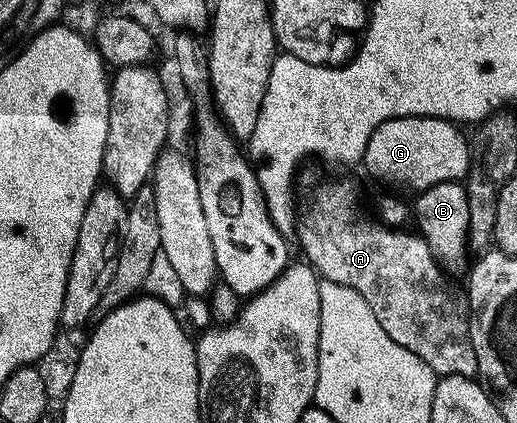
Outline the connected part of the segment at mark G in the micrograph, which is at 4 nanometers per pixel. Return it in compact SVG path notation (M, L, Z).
M398 117L384 123L372 135L364 166L374 177L399 185L402 189L415 189L422 194L437 184L465 182L470 176L472 145L455 122L435 117Z

